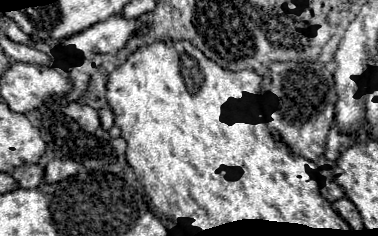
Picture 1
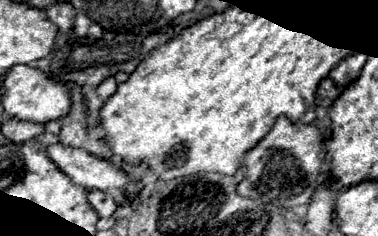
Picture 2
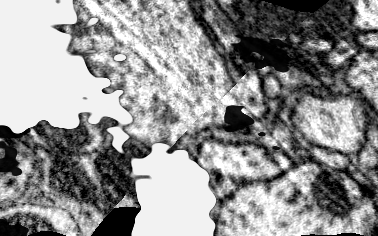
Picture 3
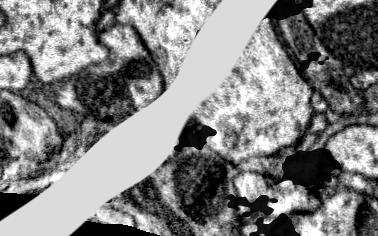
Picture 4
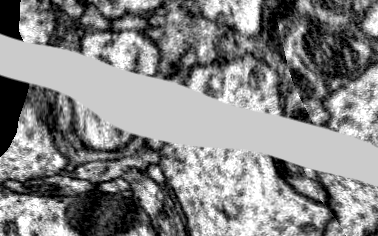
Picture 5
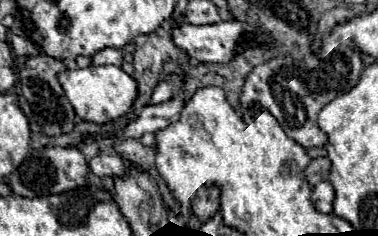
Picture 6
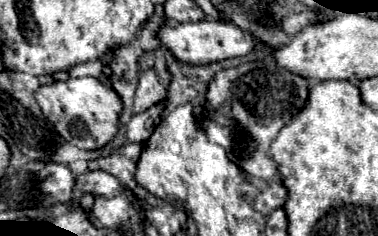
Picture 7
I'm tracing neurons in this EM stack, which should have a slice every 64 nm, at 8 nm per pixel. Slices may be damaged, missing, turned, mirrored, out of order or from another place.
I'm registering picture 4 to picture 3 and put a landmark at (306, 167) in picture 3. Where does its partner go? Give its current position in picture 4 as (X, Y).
(346, 201)

